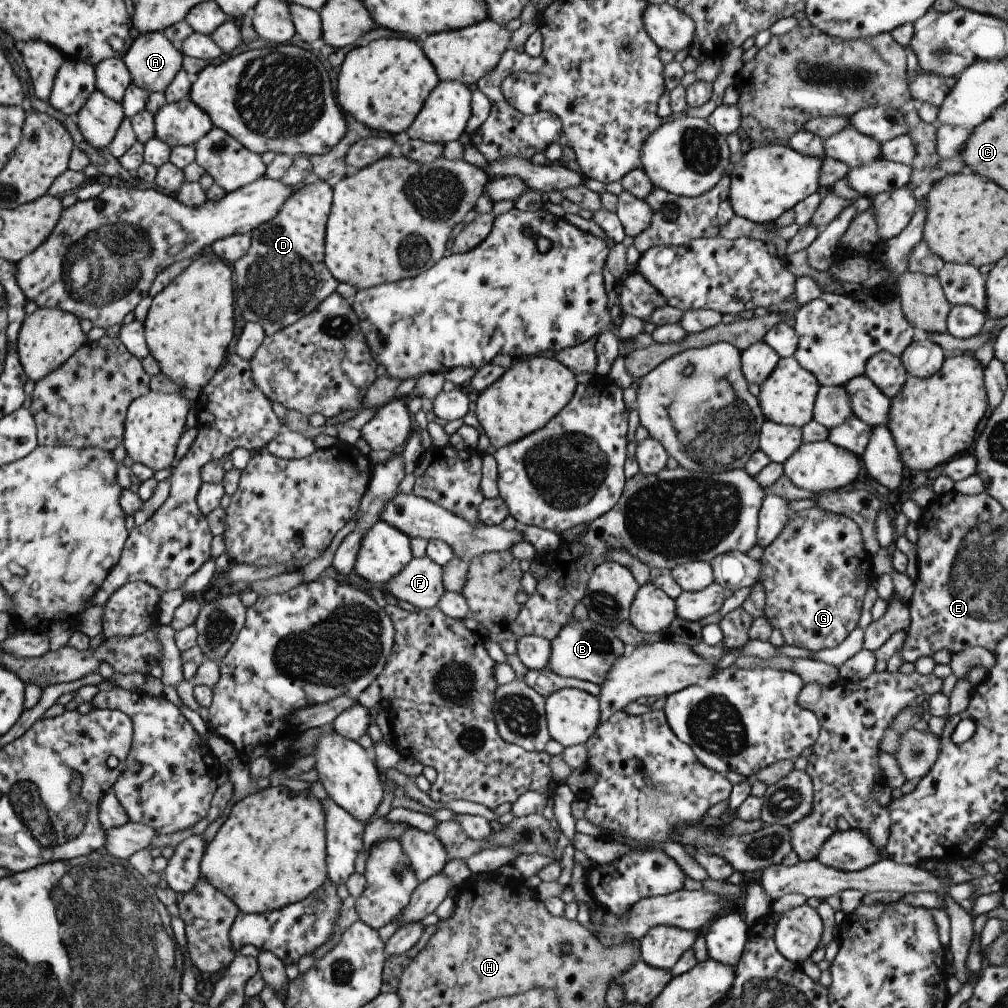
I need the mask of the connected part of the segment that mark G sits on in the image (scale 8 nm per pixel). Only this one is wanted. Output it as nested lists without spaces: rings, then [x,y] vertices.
[[[820,507],[807,508],[806,510],[799,510],[799,512],[791,511],[787,526],[779,532],[776,540],[772,544],[765,547],[763,556],[758,560],[761,564],[761,572],[759,572],[758,583],[761,584],[763,592],[765,592],[765,606],[763,606],[764,618],[771,626],[771,629],[777,628],[783,635],[783,644],[798,648],[803,648],[808,651],[819,651],[823,649],[835,648],[839,646],[852,630],[857,627],[859,614],[861,614],[861,607],[865,590],[873,578],[872,573],[872,556],[865,550],[860,536],[859,528],[845,516],[837,515],[833,512],[825,511]]]

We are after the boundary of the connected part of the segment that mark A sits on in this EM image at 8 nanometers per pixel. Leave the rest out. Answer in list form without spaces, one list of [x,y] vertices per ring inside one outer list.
[[[162,32],[138,35],[122,57],[131,82],[151,92],[161,92],[181,69],[183,58]]]

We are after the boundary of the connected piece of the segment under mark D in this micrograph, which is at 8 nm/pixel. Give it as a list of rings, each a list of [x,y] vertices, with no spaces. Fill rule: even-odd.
[[[312,177],[306,183],[295,187],[295,190],[285,198],[281,208],[273,218],[257,226],[250,233],[250,248],[239,260],[231,264],[233,274],[233,294],[235,306],[241,318],[247,322],[257,322],[263,328],[264,334],[275,334],[285,326],[297,322],[301,316],[309,314],[329,294],[337,288],[337,280],[329,274],[324,264],[323,238],[325,224],[331,207],[332,188],[325,180]]]

